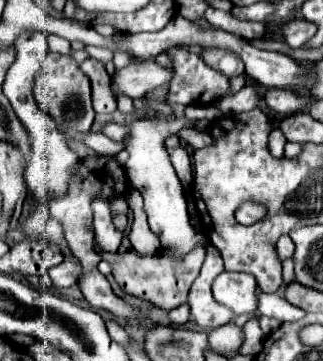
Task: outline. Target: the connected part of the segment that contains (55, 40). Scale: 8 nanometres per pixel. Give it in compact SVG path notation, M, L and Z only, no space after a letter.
M51 34L49 36L49 48L51 48L51 52L55 52L55 54L63 54L63 56L69 56L69 42L65 40L65 38L59 38L59 36L55 36L55 34Z

